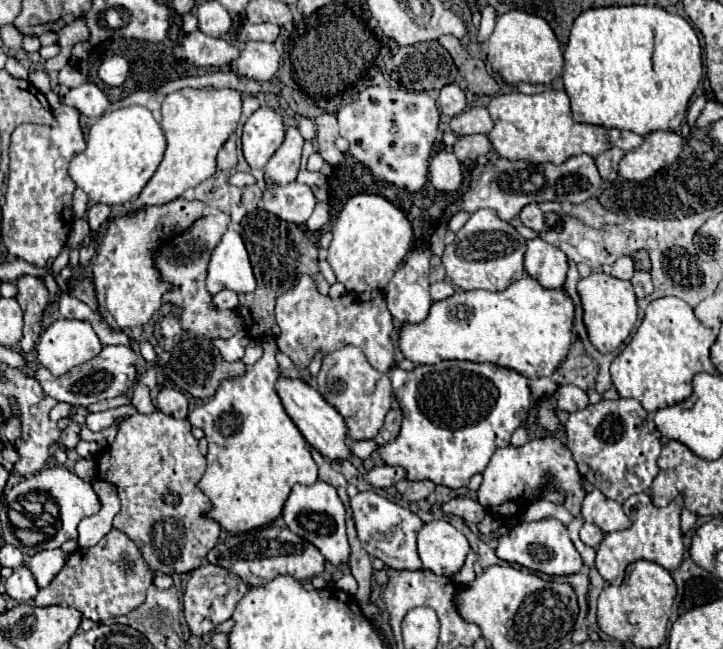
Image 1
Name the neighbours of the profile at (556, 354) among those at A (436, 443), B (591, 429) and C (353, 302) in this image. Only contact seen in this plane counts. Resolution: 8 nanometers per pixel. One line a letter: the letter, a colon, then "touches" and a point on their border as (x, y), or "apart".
A: touches (477, 362)
B: apart
C: touches (397, 341)

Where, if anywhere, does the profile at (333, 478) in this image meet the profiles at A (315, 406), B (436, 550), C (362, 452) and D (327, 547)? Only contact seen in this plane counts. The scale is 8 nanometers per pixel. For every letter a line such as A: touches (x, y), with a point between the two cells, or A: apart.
A: touches (325, 457)
B: apart
C: apart
D: touches (336, 491)

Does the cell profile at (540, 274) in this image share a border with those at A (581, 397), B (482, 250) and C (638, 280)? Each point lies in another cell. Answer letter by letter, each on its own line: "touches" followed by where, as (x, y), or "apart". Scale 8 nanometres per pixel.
A: apart
B: touches (522, 258)
C: apart

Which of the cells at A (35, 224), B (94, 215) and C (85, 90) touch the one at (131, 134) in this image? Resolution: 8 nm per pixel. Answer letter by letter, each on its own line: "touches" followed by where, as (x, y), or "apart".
A: touches (71, 160)
B: touches (103, 203)
C: touches (101, 116)

